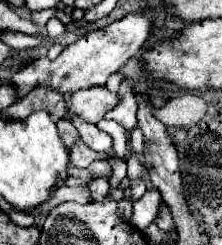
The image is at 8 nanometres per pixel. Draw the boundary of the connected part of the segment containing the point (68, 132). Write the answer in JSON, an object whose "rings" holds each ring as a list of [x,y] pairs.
{"rings":[[[58,120],[56,122],[56,126],[58,126],[58,132],[60,132],[60,138],[62,138],[62,142],[64,142],[64,146],[66,146],[66,150],[68,150],[68,154],[72,152],[72,146],[80,140],[80,134],[78,134],[78,130],[74,128],[74,124],[70,122],[70,120]]]}

